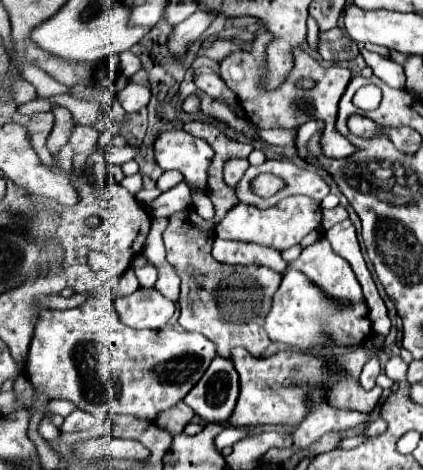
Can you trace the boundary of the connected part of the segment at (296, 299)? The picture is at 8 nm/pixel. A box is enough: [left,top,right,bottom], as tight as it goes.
[264,270,372,348]

